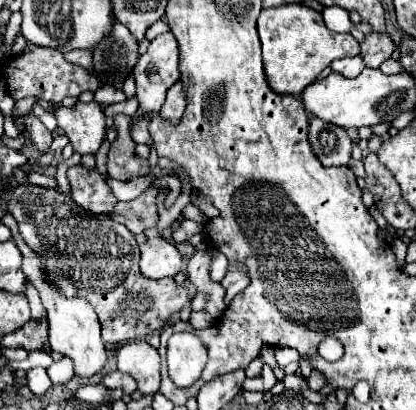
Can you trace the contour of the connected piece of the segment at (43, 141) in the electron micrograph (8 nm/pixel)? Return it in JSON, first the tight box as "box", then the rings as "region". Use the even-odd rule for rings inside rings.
{"box":[23,113,53,153],"region":[[[27,113],[23,119],[25,119],[25,131],[31,135],[33,145],[35,145],[41,153],[47,153],[49,147],[51,147],[51,141],[53,141],[51,133],[45,129],[45,125],[43,125],[35,115]]]}

